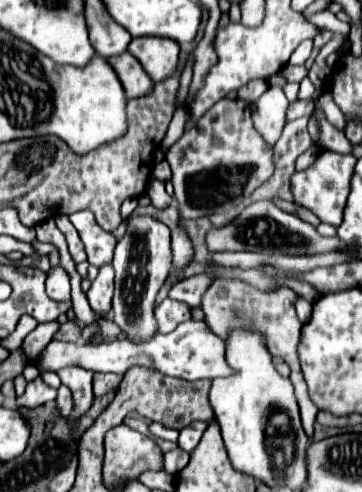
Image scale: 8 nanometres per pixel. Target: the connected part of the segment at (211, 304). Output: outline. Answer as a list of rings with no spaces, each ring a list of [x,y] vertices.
[[[215,279],[203,297],[201,309],[205,311],[205,323],[221,339],[227,339],[227,331],[233,331],[235,327],[251,327],[251,319],[253,319],[255,331],[263,331],[263,337],[267,339],[267,351],[271,351],[271,355],[283,357],[283,361],[289,365],[289,369],[291,369],[289,379],[295,387],[295,397],[299,403],[303,429],[309,437],[313,437],[313,433],[315,433],[313,423],[317,417],[317,407],[309,399],[307,383],[303,379],[301,365],[297,359],[301,321],[295,315],[295,307],[293,307],[295,297],[297,297],[295,291],[291,291],[287,287],[279,287],[279,291],[259,291],[257,287],[251,287],[251,283],[239,283],[239,279]]]

